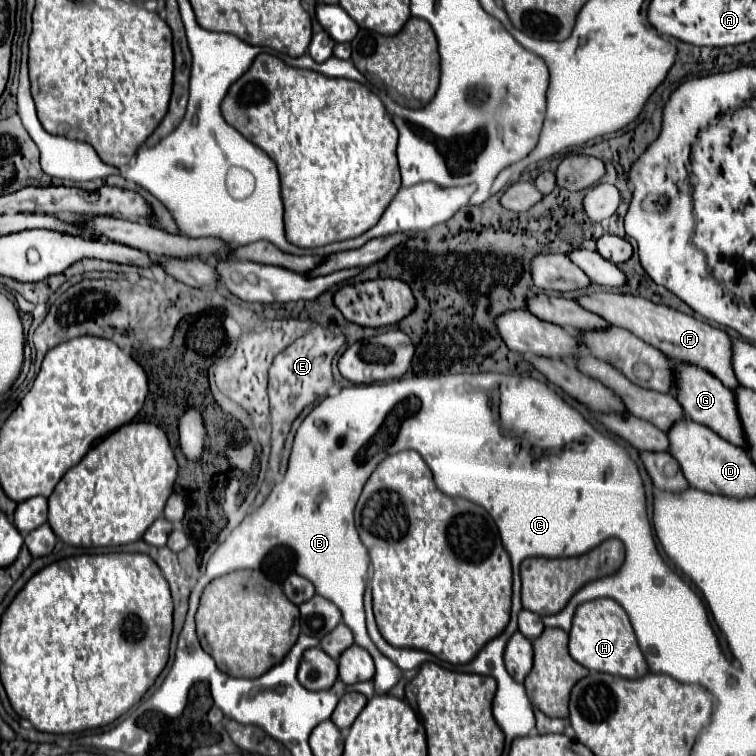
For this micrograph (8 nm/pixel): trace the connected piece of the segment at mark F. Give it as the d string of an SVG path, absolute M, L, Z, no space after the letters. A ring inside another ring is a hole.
M589 293L589 295L577 297L577 303L583 309L603 317L609 325L631 331L633 335L637 335L645 343L657 347L661 353L665 353L673 359L687 361L687 363L693 363L693 365L707 369L725 387L735 389L739 385L733 371L731 371L731 343L729 343L729 335L725 331L721 331L721 329L717 329L701 319L695 319L683 311L653 303L653 301L643 299L643 297L635 297L629 293Z

